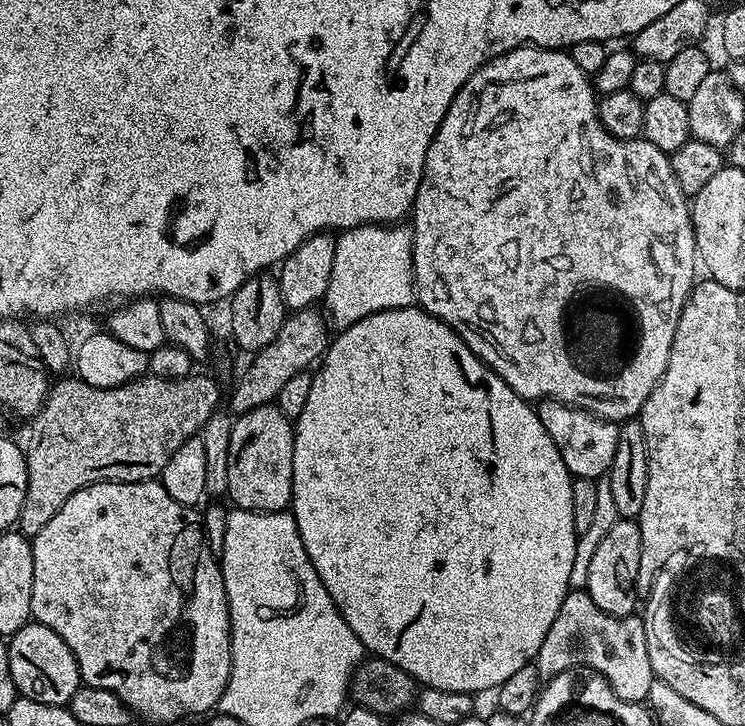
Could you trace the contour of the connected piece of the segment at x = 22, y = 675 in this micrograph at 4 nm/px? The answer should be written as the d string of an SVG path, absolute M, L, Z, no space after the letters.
M23 624L7 641L7 646L10 674L20 696L30 698L34 702L64 706L82 687L78 662L70 646L66 646L66 642L62 642L62 638L45 624Z

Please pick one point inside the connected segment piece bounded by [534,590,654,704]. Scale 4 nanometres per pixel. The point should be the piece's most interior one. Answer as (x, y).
(615, 646)

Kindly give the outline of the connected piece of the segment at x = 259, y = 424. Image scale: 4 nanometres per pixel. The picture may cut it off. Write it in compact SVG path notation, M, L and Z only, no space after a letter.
M275 403L239 413L230 434L230 474L227 499L251 512L283 512L292 503L294 424Z

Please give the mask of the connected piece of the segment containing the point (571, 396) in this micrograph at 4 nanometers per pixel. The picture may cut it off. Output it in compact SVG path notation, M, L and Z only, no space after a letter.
M535 46L515 48L506 54L502 54L498 58L486 61L477 72L470 74L470 78L464 83L462 90L458 90L454 102L450 102L450 110L446 110L446 118L442 118L442 122L430 142L430 150L426 150L424 173L420 179L420 185L416 191L416 201L413 202L410 213L410 227L412 230L412 279L416 281L416 300L418 301L419 307L452 327L470 346L473 354L477 356L483 364L487 364L489 368L495 370L506 382L506 386L510 386L510 390L517 392L523 400L529 402L557 400L563 404L573 404L575 408L584 408L588 412L593 412L596 416L601 416L603 420L623 422L639 417L640 407L646 402L646 398L650 398L654 386L658 386L662 374L666 370L666 362L670 358L670 346L674 342L674 330L678 326L678 318L682 314L684 304L688 301L688 296L692 293L694 287L694 281L697 279L696 268L698 272L698 257L696 255L696 235L692 229L690 200L678 186L678 178L674 178L674 170L672 169L672 161L669 153L658 150L658 146L654 146L643 138L634 140L619 140L618 138L614 138L605 130L602 122L598 118L597 103L598 93L593 81L582 70L578 70L574 58L564 50L538 48Z

